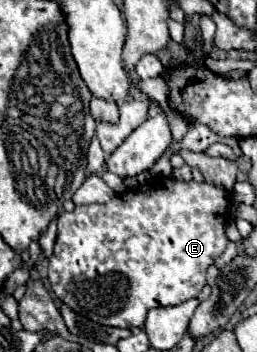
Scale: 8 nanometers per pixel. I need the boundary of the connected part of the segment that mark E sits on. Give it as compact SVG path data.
M174 178L150 180L140 188L114 196L106 204L76 206L74 212L58 216L58 238L48 266L48 280L56 298L102 326L142 328L146 312L158 306L178 306L196 298L206 284L206 268L224 252L228 238L224 224L228 220L230 194L212 184L178 182Z

